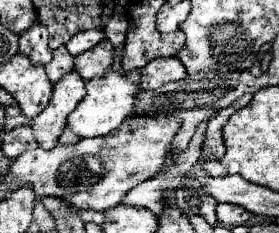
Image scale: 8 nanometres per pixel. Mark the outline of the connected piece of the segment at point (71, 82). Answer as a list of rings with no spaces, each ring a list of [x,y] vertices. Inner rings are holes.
[[[70,72],[60,82],[54,84],[54,94],[50,104],[30,124],[38,146],[50,150],[58,144],[68,114],[80,104],[84,94],[86,94],[84,80],[80,78],[78,72]]]

